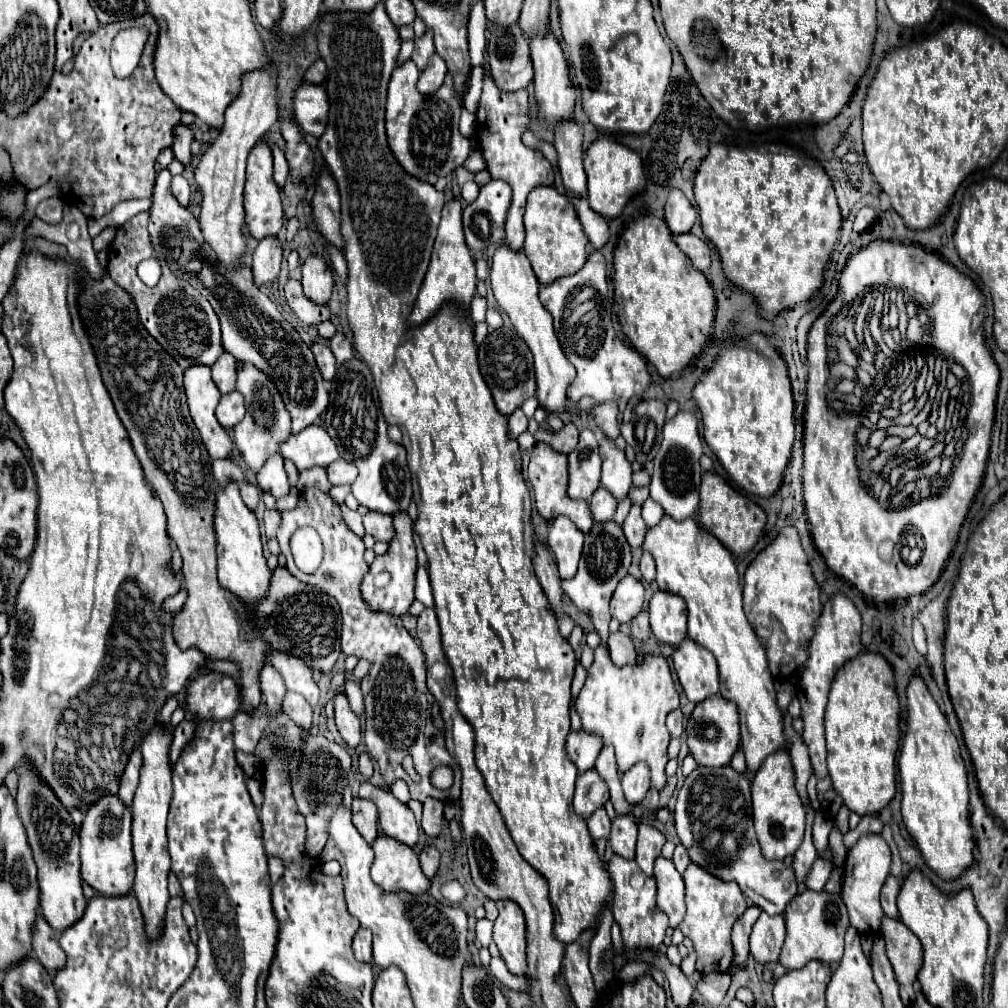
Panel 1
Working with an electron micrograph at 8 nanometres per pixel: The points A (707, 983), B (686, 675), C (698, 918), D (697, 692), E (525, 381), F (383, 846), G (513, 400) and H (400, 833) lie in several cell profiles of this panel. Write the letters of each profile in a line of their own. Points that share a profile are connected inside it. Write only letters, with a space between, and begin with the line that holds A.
A
B D
C
E G
F
H

